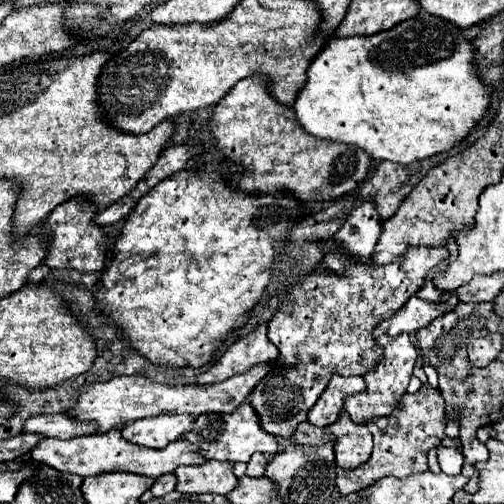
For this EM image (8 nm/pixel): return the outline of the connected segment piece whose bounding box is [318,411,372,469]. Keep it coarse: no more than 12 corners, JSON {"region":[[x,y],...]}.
{"region":[[346,411],[336,423],[318,429],[334,441],[336,463],[356,469],[372,453],[364,423],[352,423]]}

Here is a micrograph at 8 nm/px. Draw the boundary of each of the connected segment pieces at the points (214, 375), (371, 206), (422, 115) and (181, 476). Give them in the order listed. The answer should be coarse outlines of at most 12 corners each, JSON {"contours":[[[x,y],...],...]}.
{"contours":[[[266,323],[234,341],[200,385],[220,383],[276,361]],[[362,201],[336,231],[334,247],[372,257],[382,219]],[[420,9],[332,37],[300,127],[408,165],[448,151],[490,89],[464,31]],[[234,463],[178,467],[176,491],[228,495]]]}

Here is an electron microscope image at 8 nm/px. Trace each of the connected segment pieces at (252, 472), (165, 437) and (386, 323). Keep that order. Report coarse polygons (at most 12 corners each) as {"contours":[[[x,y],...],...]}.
{"contours":[[[254,453],[246,475],[262,477],[268,457]],[[194,415],[136,419],[122,437],[142,447],[164,449],[192,431]],[[408,299],[374,337],[414,333],[446,309],[446,301]]]}

